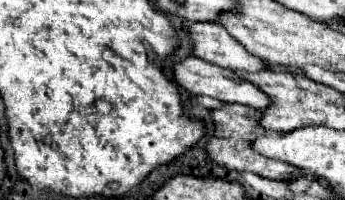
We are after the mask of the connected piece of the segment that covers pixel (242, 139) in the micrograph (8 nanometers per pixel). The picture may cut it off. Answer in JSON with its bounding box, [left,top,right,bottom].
[206,103,294,181]

